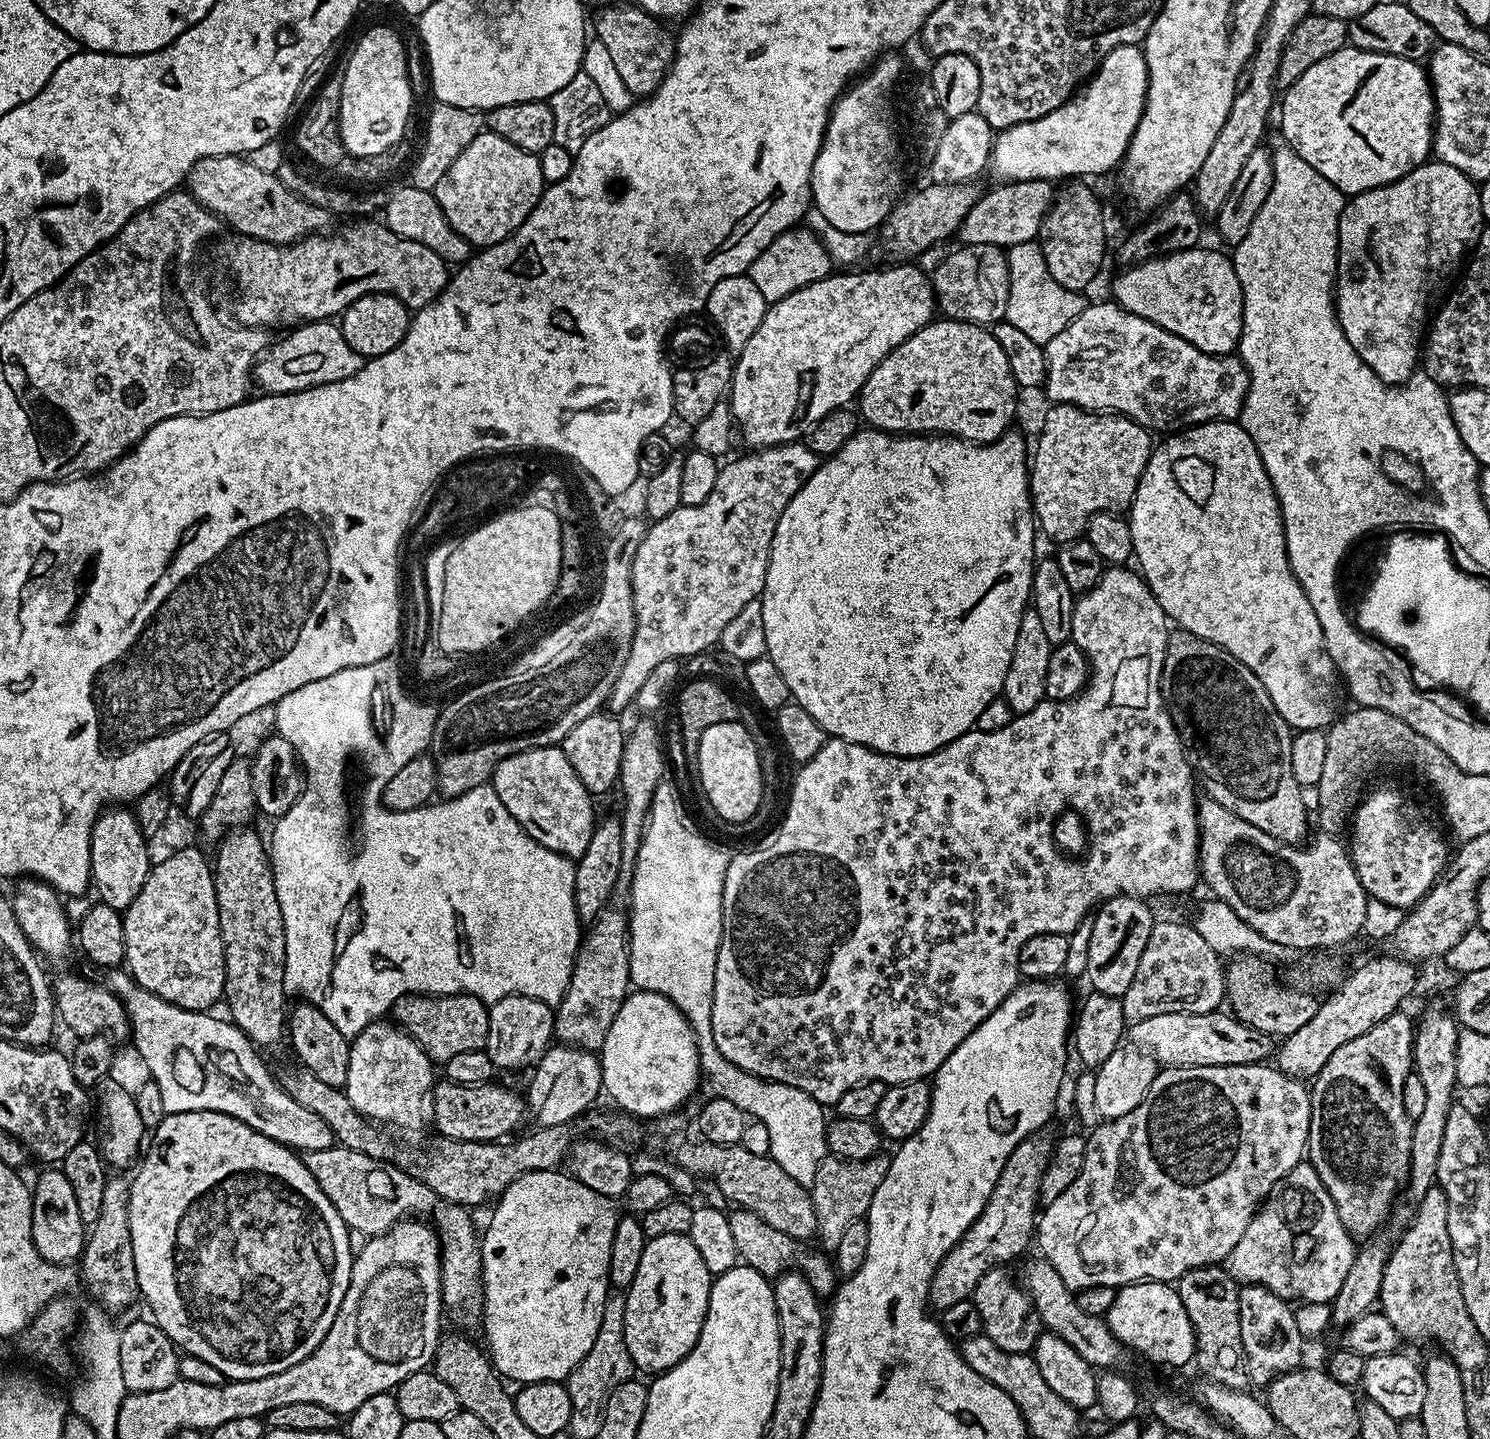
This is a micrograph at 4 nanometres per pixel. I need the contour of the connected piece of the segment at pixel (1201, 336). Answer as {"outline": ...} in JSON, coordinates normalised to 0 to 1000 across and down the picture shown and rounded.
{"outline":[[[803,171],[793,175],[785,175],[781,178],[775,178],[766,183],[760,183],[752,188],[746,195],[746,208],[758,218],[764,218],[774,227],[780,227],[780,229],[785,229],[785,232],[791,232],[799,240],[804,240],[813,247],[826,247],[832,243],[834,232],[834,199],[831,196],[831,190],[828,188],[826,180],[823,177],[815,175],[813,172]]]}

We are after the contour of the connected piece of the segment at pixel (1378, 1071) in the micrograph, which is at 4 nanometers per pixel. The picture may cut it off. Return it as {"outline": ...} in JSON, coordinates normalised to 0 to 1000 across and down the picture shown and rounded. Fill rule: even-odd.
{"outline":[[[942,702],[934,703],[928,710],[925,710],[917,719],[911,719],[909,724],[903,724],[903,727],[898,727],[893,738],[887,741],[887,744],[880,751],[879,761],[881,763],[881,776],[879,777],[879,785],[878,786],[878,796],[877,798],[877,806],[882,810],[885,819],[887,819],[887,824],[893,830],[895,838],[898,841],[898,845],[901,846],[901,852],[908,860],[918,860],[927,853],[928,848],[931,849],[934,845],[934,839],[940,831],[942,821],[945,819],[946,813],[946,791],[948,790],[948,778],[944,774],[944,769],[941,769],[941,755],[944,749],[948,744],[948,739],[948,721],[949,719],[949,709],[942,704]]]}

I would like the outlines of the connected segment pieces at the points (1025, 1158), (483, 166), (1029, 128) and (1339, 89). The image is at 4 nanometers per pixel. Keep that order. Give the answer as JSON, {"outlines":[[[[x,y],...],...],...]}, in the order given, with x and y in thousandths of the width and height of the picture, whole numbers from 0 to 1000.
{"outlines":[[[[699,785],[689,789],[677,803],[672,816],[656,846],[648,855],[648,858],[632,874],[627,888],[624,891],[623,905],[626,910],[632,910],[635,908],[640,908],[640,905],[650,903],[658,890],[659,887],[666,881],[676,879],[676,876],[681,873],[687,874],[687,869],[694,862],[697,839],[699,836],[698,822],[703,807],[706,805],[707,797],[707,790],[703,789],[703,786]]],[[[327,90],[321,93],[305,113],[302,113],[302,118],[297,121],[297,126],[294,126],[291,134],[294,143],[297,143],[297,149],[310,165],[313,165],[315,170],[320,173],[328,172],[330,170],[334,170],[342,166],[348,157],[354,149],[360,145],[360,142],[362,139],[362,136],[365,133],[366,129],[364,124],[364,115],[362,109],[359,106],[348,104],[343,99],[340,99],[340,96],[334,96],[334,93]]],[[[761,31],[750,32],[745,35],[745,38],[742,38],[742,40],[733,51],[730,58],[723,61],[715,72],[710,74],[710,76],[705,76],[705,79],[699,82],[694,82],[691,85],[686,85],[683,88],[673,90],[666,98],[666,108],[663,110],[662,116],[671,126],[681,125],[714,126],[717,124],[738,122],[754,112],[754,107],[757,105],[757,99],[760,98],[761,90],[766,82],[770,62],[770,47],[767,33]]],[[[903,32],[893,38],[893,40],[882,43],[882,46],[879,46],[868,60],[864,61],[861,67],[858,72],[861,99],[877,110],[877,113],[903,137],[934,128],[959,110],[964,71],[961,68],[961,56],[958,55],[955,44],[943,39]]]]}

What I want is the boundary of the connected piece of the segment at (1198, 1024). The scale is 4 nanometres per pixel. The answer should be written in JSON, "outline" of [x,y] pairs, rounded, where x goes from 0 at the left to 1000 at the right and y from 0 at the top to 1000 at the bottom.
{"outline":[[[817,702],[809,705],[774,705],[774,707],[763,709],[759,712],[758,723],[762,728],[771,731],[781,742],[796,741],[823,741],[844,739],[855,731],[855,723],[850,717],[839,714],[829,705]]]}

